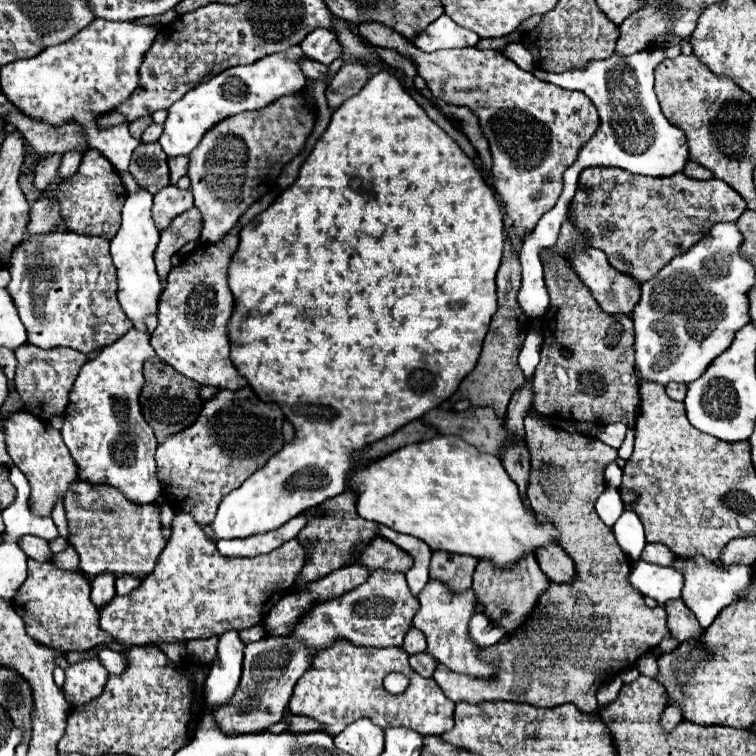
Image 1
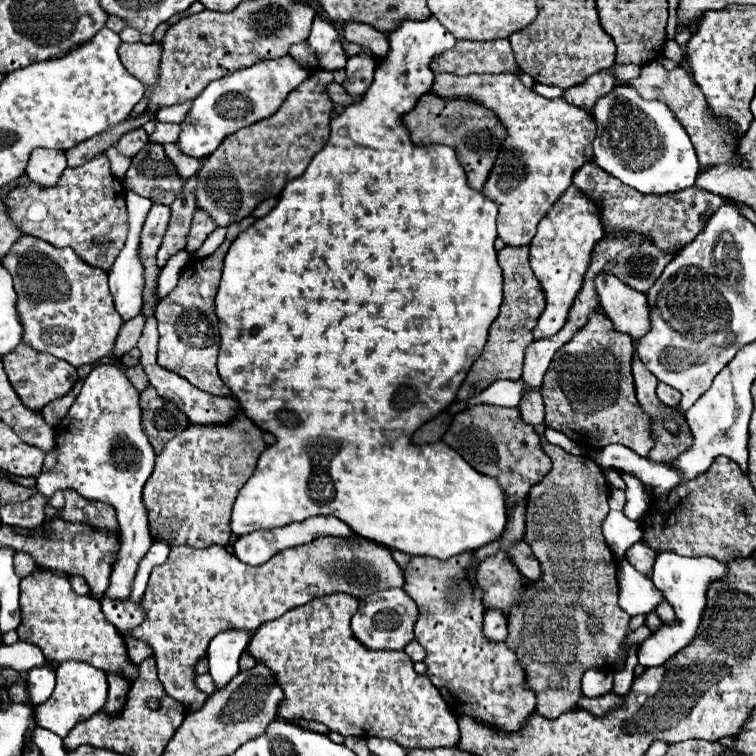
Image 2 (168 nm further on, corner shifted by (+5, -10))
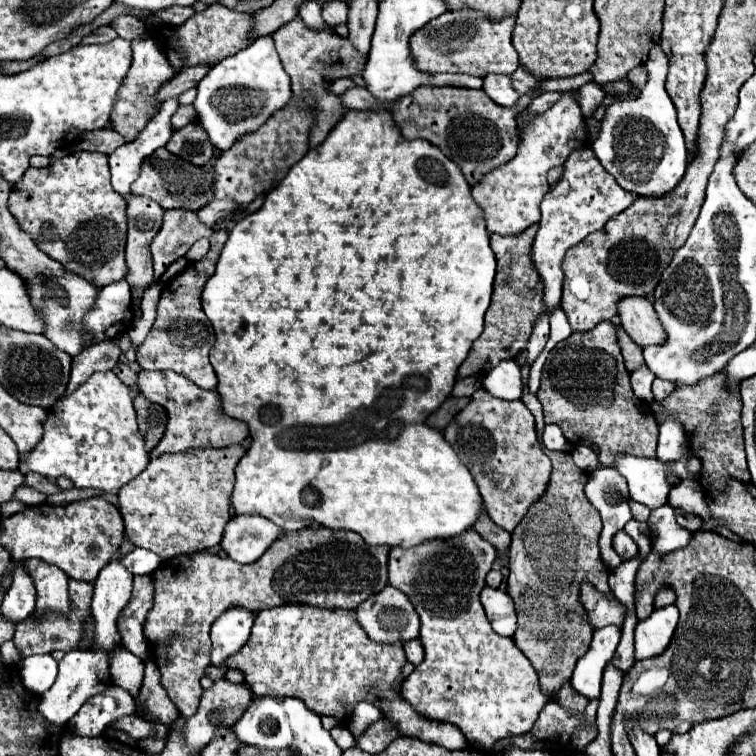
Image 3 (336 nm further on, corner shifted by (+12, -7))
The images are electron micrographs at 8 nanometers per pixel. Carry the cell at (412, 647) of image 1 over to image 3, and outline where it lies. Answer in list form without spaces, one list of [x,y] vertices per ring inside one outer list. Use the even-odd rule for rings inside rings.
[[[412,639],[404,643],[404,653],[412,665],[420,665],[424,661],[424,647],[420,645],[420,639]]]

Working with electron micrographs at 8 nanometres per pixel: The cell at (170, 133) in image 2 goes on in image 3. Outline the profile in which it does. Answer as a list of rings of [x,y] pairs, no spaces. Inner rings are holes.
[[[180,105],[180,109],[172,117],[174,129],[180,129],[180,127],[184,127],[188,123],[194,123],[194,121],[196,121],[196,109],[194,109],[194,105]]]

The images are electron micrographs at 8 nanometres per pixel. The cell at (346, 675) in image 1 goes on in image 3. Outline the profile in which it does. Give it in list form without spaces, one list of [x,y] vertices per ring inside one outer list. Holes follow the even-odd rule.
[[[280,605],[272,609],[258,611],[252,635],[248,643],[228,657],[224,665],[228,669],[238,669],[244,673],[244,683],[252,689],[254,695],[292,695],[300,697],[314,713],[318,715],[332,715],[344,725],[350,721],[352,709],[360,701],[368,701],[382,709],[382,715],[396,723],[396,727],[402,731],[402,735],[412,735],[416,739],[442,745],[450,751],[468,747],[466,737],[450,723],[434,723],[430,719],[424,719],[420,713],[416,713],[402,697],[400,691],[392,689],[392,683],[400,677],[400,671],[406,663],[402,643],[376,643],[372,641],[364,629],[360,629],[356,621],[356,613],[352,611],[340,611],[340,609],[310,609],[308,605]]]

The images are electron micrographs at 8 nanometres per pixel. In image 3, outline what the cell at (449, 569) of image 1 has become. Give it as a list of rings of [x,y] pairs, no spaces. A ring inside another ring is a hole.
[[[478,389],[474,399],[450,421],[444,437],[472,473],[490,519],[512,533],[528,507],[544,495],[552,473],[550,459],[536,439],[534,417],[528,407],[520,399],[504,401]]]

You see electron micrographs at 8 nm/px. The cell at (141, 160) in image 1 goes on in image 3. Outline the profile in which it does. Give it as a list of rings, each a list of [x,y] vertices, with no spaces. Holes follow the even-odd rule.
[[[158,149],[152,157],[148,157],[148,161],[144,161],[140,177],[132,183],[132,193],[150,197],[164,209],[200,211],[214,199],[214,171],[210,165],[198,167],[166,149]]]

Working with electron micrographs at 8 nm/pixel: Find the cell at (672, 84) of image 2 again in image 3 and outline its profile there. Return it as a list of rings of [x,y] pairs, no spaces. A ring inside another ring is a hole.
[[[642,65],[642,67],[636,67],[636,69],[632,69],[632,71],[628,71],[628,81],[630,81],[634,87],[638,87],[638,89],[644,87],[646,77],[648,77],[648,71],[646,71],[644,65]]]

